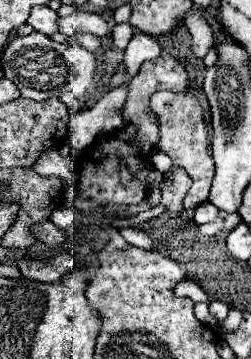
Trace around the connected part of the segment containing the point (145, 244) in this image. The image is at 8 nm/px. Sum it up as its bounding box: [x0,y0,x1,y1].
[121,228,159,252]

